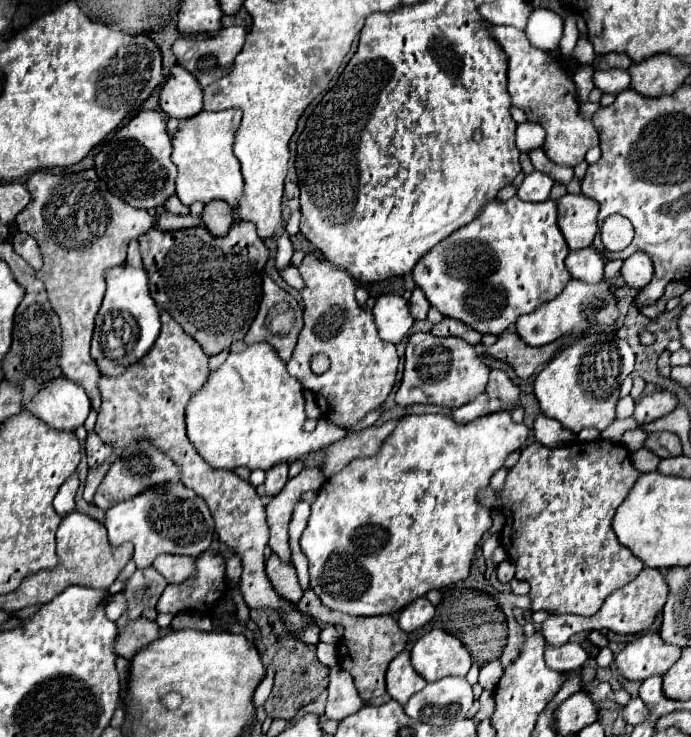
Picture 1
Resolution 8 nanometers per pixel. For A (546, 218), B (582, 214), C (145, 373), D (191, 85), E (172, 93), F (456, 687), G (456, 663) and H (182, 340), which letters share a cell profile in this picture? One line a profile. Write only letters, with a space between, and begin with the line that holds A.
A
B
C H
D E
F
G

